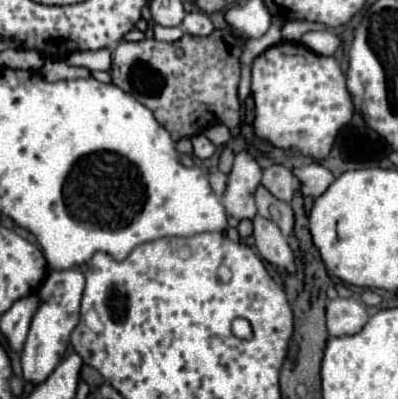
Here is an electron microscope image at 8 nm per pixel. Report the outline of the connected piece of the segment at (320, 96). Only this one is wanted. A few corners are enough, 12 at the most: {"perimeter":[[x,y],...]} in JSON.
{"perimeter":[[336,57],[252,59],[254,135],[328,159],[354,117]]}

